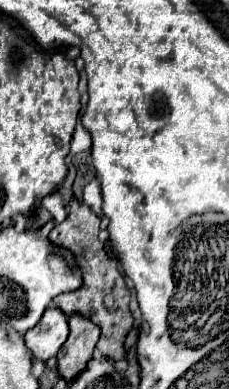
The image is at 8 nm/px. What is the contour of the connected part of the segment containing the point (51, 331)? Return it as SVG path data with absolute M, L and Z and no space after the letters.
M48 307L48 311L44 311L44 319L40 319L36 327L24 333L26 347L40 361L46 361L48 357L56 355L58 349L64 345L66 337L68 337L68 317L58 307Z

